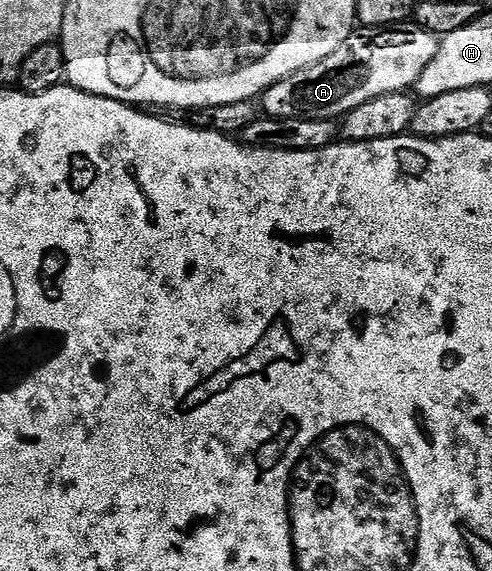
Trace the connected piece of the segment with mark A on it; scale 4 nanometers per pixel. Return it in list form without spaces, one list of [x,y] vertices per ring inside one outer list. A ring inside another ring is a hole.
[[[401,22],[397,26],[369,26],[356,29],[325,60],[273,84],[261,95],[261,110],[268,118],[342,119],[344,114],[361,108],[365,100],[389,92],[407,92],[425,72],[429,60],[437,56],[440,39],[428,30]]]

